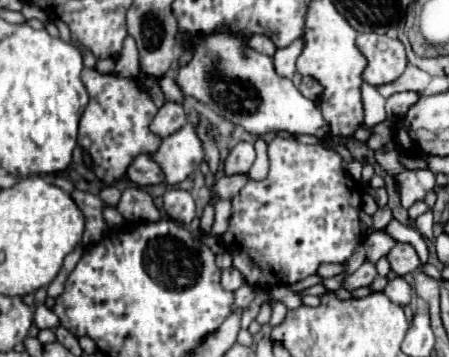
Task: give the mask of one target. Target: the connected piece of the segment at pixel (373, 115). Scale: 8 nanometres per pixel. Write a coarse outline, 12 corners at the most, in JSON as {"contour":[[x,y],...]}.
{"contour":[[362,84],[364,126],[386,120],[384,98]]}

